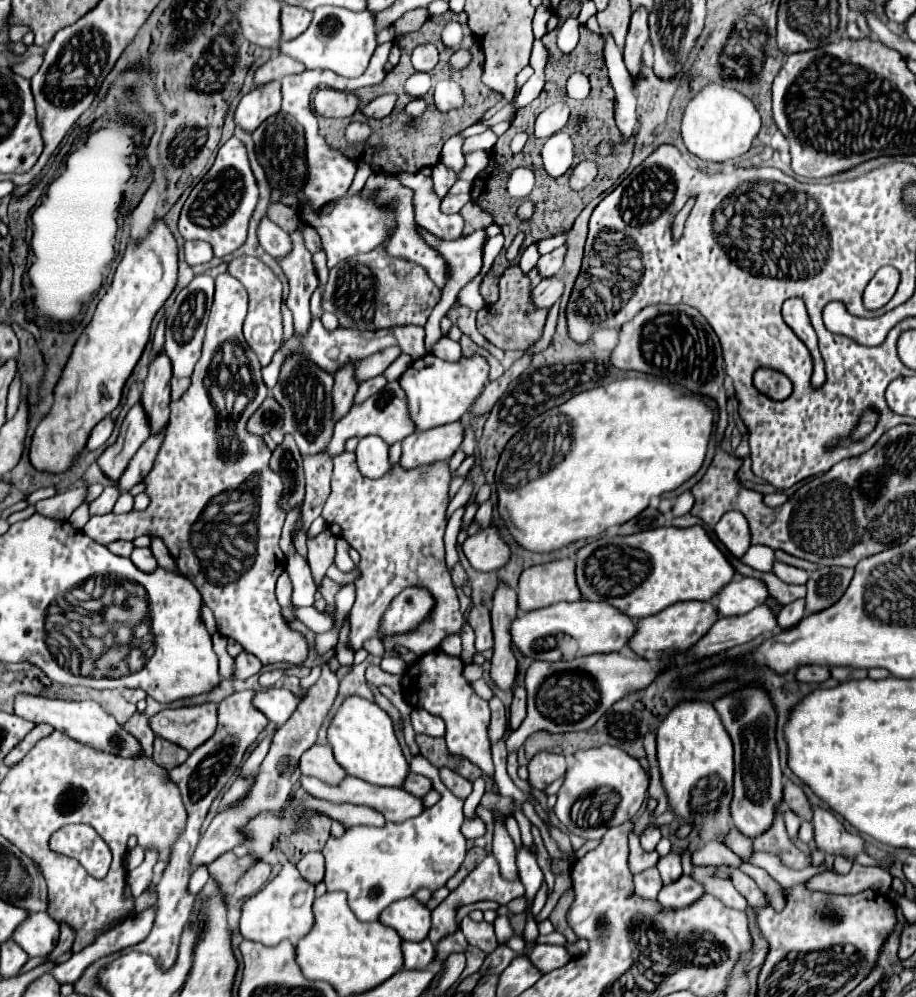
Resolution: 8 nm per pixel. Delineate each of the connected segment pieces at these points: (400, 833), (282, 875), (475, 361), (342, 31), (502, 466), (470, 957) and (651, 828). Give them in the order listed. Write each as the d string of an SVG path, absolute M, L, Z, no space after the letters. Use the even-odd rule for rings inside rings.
M422 755L412 759L410 769L428 777L442 795L434 807L404 823L386 823L384 827L352 827L340 839L330 837L322 849L326 857L324 883L328 891L344 891L348 895L350 909L360 921L378 921L382 909L398 899L412 897L420 887L434 891L446 885L446 881L460 869L466 855L466 839L460 833L460 825L464 821L464 801L446 789L440 781L438 769L432 767Z
M284 863L282 871L266 883L264 889L260 889L256 895L248 897L242 905L242 917L240 917L240 933L244 939L258 941L262 945L278 945L282 939L290 939L296 943L302 939L310 927L314 925L314 885L310 885L292 863Z
M424 355L412 363L410 369L398 379L406 393L408 413L418 431L432 429L462 419L480 395L482 385L488 381L488 363L482 357L462 357L458 363L448 363L436 355Z
M318 7L310 27L292 41L280 45L280 53L302 61L306 69L330 69L342 77L358 77L370 63L370 57L376 49L376 31L374 21L368 11L354 13L340 7Z
M644 376L637 379L625 378L622 381L614 381L612 385L604 385L598 389L590 389L584 391L580 395L574 395L572 399L568 399L566 403L562 403L560 407L554 407L538 417L534 417L534 421L530 421L520 433L516 433L504 453L500 455L498 461L498 469L496 469L496 491L498 491L498 507L506 509L512 521L512 535L514 539L530 549L530 551L540 551L540 553L548 553L554 549L560 549L568 543L574 541L584 541L584 539L592 539L600 533L604 533L608 527L616 527L622 525L626 521L630 521L632 517L640 515L652 497L660 497L668 491L678 489L684 481L688 481L690 477L694 477L698 473L698 469L704 463L706 457L706 449L708 449L708 441L712 437L712 427L714 427L714 411L704 403L699 395L686 395L684 389L678 385L672 385L666 381L660 381L655 377Z
M472 945L464 951L464 955L466 955L466 969L462 973L462 979L468 977L468 975L472 975L472 973L478 973L478 969L482 967L482 963L486 959L486 953L480 951L478 947L472 947Z
M648 823L648 827L644 829L644 833L640 835L640 843L642 843L642 847L646 849L646 851L654 851L654 847L656 847L656 843L660 841L660 827L656 825L656 823Z

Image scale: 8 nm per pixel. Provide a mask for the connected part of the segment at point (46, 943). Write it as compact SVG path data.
M32 913L28 915L24 925L14 931L14 941L30 955L42 957L48 955L58 943L58 923L48 913Z

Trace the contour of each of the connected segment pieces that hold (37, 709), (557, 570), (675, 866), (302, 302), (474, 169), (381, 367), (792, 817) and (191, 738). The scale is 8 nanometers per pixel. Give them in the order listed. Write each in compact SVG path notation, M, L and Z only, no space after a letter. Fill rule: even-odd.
M18 693L14 699L14 713L22 719L28 719L32 723L48 723L54 729L66 733L68 737L74 737L80 743L86 743L94 749L102 749L114 755L122 757L134 757L134 753L140 753L138 741L126 733L112 715L108 715L96 701L66 701L66 699L50 699L42 695L24 695Z
M558 559L522 571L518 581L520 611L548 607L560 601L582 601L572 559Z
M670 851L666 857L658 859L658 871L662 875L664 885L676 881L682 875L682 865L680 865L680 853L678 851Z
M300 229L292 233L292 243L294 243L294 249L290 251L290 255L280 259L280 267L284 269L284 275L288 277L288 283L290 283L290 295L286 305L294 317L294 333L304 335L312 321L310 297L320 285L320 281L316 275L312 255L302 243Z
M472 151L472 153L466 153L466 163L464 163L464 169L460 171L460 179L462 177L476 177L480 171L484 171L488 167L488 161L490 161L490 155L488 151Z
M390 347L390 349L384 349L384 351L378 351L366 359L362 359L356 367L356 377L358 381L366 381L366 379L372 379L372 377L378 377L382 375L390 363L394 363L396 357L402 355L402 349L398 347Z
M790 809L784 811L784 819L786 819L786 831L790 837L798 835L798 827L800 827L800 817L796 813L790 813Z
M202 703L194 707L162 709L150 717L150 729L156 737L162 737L192 753L198 745L206 743L216 729L216 705Z

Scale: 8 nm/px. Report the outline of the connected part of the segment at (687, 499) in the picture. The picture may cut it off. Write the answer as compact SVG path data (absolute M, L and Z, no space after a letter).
M682 493L682 495L676 499L672 513L674 513L674 515L684 515L684 513L688 513L692 507L694 507L694 495L692 495L692 493Z

